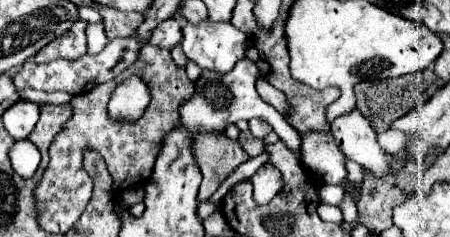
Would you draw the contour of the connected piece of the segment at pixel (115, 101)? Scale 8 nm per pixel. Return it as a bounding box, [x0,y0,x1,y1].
[108,76,150,120]

